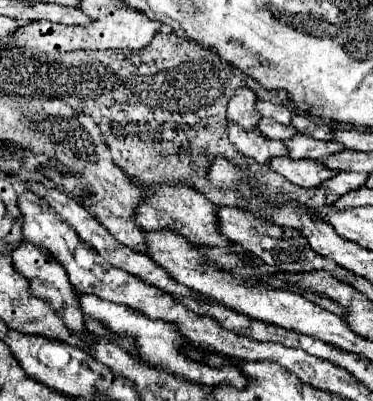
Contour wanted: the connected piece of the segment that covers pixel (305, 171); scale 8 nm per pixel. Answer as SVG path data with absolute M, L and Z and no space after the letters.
M288 156L282 158L272 158L266 164L270 170L282 174L286 180L290 180L296 186L306 186L306 188L314 188L320 186L324 180L332 178L336 172L324 168L322 162L312 162L312 160L294 160Z

